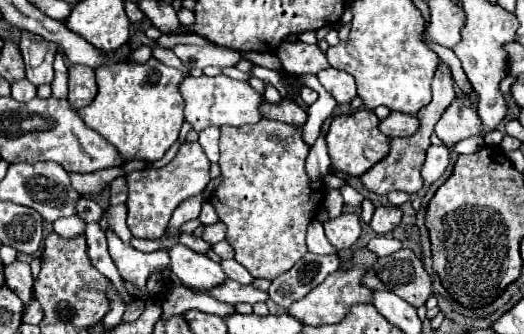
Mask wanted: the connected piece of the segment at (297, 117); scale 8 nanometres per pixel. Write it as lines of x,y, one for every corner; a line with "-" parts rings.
283,99
281,105
263,103
261,113
263,113
263,117
277,119
277,121
283,121
283,123
289,123
289,125
305,125
305,121
307,121
307,113
301,113
297,103
287,101
287,99

